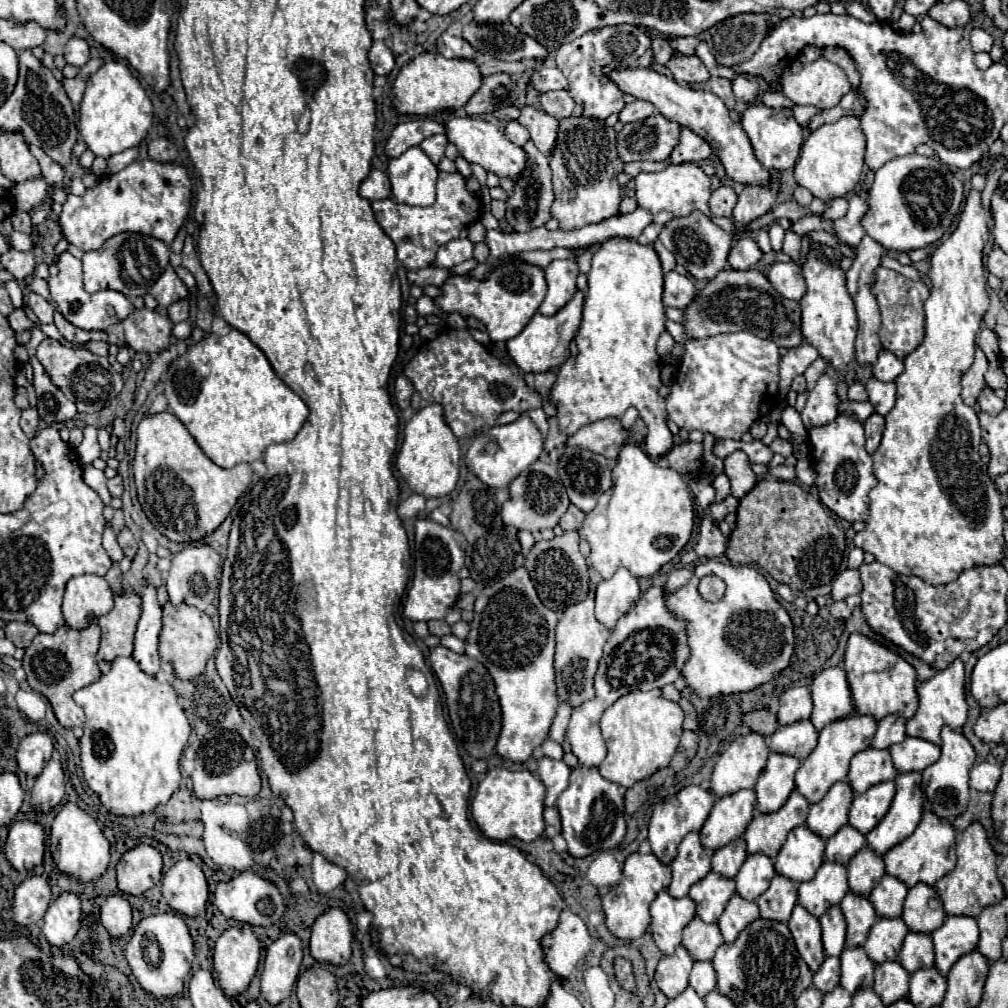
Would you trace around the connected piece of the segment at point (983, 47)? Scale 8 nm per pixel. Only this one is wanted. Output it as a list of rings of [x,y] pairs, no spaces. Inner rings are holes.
[[[973,29],[971,31],[971,45],[973,45],[975,53],[989,51],[993,47],[993,37],[989,33],[985,33],[983,29]]]

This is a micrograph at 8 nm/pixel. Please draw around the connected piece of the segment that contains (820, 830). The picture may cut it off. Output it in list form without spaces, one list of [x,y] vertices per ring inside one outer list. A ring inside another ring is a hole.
[[[835,783],[829,793],[819,801],[813,803],[807,817],[807,827],[821,835],[821,839],[829,839],[837,827],[847,823],[849,805],[853,801],[853,791],[847,783]]]

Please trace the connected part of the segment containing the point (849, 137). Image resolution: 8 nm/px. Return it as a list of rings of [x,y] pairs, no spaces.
[[[841,117],[831,125],[819,127],[807,137],[807,141],[801,147],[799,161],[795,163],[795,181],[823,201],[845,197],[861,181],[863,157],[865,157],[865,135],[861,131],[859,119]]]

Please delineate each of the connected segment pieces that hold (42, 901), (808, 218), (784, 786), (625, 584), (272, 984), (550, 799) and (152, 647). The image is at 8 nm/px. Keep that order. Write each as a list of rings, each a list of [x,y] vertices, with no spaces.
[[[41,875],[27,877],[17,889],[13,899],[13,921],[17,925],[33,925],[39,923],[49,907],[51,891],[47,879]]]
[[[805,215],[805,217],[801,217],[799,221],[795,221],[791,225],[791,231],[803,237],[803,235],[807,235],[811,231],[827,231],[827,233],[833,233],[833,227],[831,227],[831,221],[823,221],[819,215]]]
[[[771,753],[767,759],[767,767],[759,775],[759,781],[755,785],[755,797],[757,797],[757,811],[777,811],[781,803],[789,797],[789,791],[793,791],[793,777],[799,769],[799,759]]]
[[[619,569],[611,579],[601,581],[595,591],[595,617],[601,625],[613,629],[617,619],[625,615],[637,603],[641,591],[637,579],[627,571]]]
[[[293,933],[279,937],[267,947],[267,957],[261,973],[261,995],[271,1005],[279,1005],[293,991],[301,959],[303,959],[301,939]]]
[[[547,757],[539,761],[539,777],[545,785],[545,807],[553,807],[557,797],[565,791],[565,787],[569,785],[569,773],[571,769],[563,761]]]
[[[147,585],[141,593],[143,601],[143,613],[137,625],[135,633],[135,651],[133,659],[139,663],[139,667],[147,675],[159,675],[159,633],[161,633],[161,607],[157,603],[157,593],[155,587]]]

